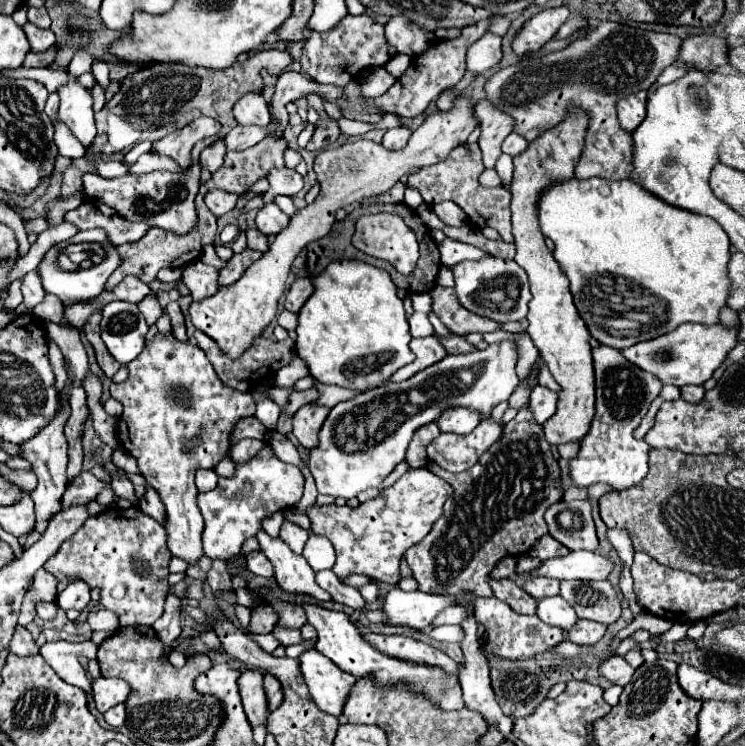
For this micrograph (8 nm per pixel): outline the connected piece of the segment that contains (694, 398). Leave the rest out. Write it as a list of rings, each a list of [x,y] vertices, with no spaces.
[[[683,386],[681,388],[681,398],[689,404],[699,404],[705,398],[705,388],[699,386]]]

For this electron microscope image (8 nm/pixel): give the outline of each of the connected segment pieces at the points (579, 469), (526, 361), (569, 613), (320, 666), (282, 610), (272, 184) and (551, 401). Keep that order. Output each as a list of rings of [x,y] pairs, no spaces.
[[[609,346],[593,348],[593,368],[597,388],[597,412],[589,434],[581,442],[579,454],[569,462],[571,478],[581,488],[605,482],[613,490],[625,490],[639,484],[647,474],[649,444],[643,438],[635,438],[633,432],[647,414],[649,404],[659,396],[663,384],[653,374],[633,366],[621,354],[621,350]]]
[[[523,334],[523,338],[519,338],[519,360],[517,360],[517,376],[519,380],[527,378],[531,366],[537,362],[539,358],[539,350],[535,348],[535,344],[529,340],[527,334]]]
[[[547,596],[537,600],[537,616],[551,626],[559,626],[563,630],[569,630],[577,622],[577,614],[573,606],[563,600],[561,596]]]
[[[317,650],[303,652],[299,660],[301,660],[303,678],[311,690],[315,704],[327,714],[341,716],[343,706],[357,678],[333,666],[333,662],[329,662],[329,658],[319,654]]]
[[[275,602],[273,608],[275,608],[277,614],[279,614],[279,622],[277,622],[279,626],[285,626],[285,628],[301,628],[301,626],[307,622],[305,610],[303,610],[301,606]]]
[[[281,168],[281,170],[271,170],[267,174],[269,180],[269,190],[263,193],[262,198],[265,204],[270,203],[270,198],[275,198],[279,194],[283,196],[295,196],[303,188],[303,178],[295,170]]]
[[[535,386],[531,392],[529,408],[533,410],[533,416],[539,424],[547,422],[557,412],[557,392],[545,386]]]

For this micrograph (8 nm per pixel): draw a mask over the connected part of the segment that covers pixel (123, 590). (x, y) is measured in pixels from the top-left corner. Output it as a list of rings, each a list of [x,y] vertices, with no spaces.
[[[131,506],[127,510],[107,508],[89,518],[89,522],[65,540],[59,552],[45,562],[45,570],[51,572],[57,582],[83,580],[89,588],[99,588],[103,608],[113,610],[121,626],[151,626],[163,614],[169,592],[169,560],[165,528]]]

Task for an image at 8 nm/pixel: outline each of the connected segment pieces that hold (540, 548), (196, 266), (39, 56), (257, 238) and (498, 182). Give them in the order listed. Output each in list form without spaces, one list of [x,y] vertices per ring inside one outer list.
[[[549,534],[539,538],[535,542],[535,546],[529,550],[529,556],[535,556],[535,558],[541,558],[541,560],[549,560],[549,558],[557,558],[557,556],[565,556],[569,554],[569,550],[565,550],[555,538],[551,538]]]
[[[201,260],[191,262],[183,270],[183,282],[191,290],[193,302],[201,302],[201,300],[213,296],[219,290],[217,278],[219,278],[219,270],[203,264]]]
[[[55,44],[53,48],[49,48],[47,52],[29,52],[25,58],[25,68],[49,68],[55,62],[59,46]]]
[[[247,228],[245,234],[247,234],[247,248],[259,250],[259,252],[267,252],[267,238],[261,232],[257,232],[253,228]]]
[[[485,170],[479,178],[479,182],[485,186],[485,188],[493,188],[493,186],[503,186],[503,180],[499,178],[499,174],[495,170]]]

